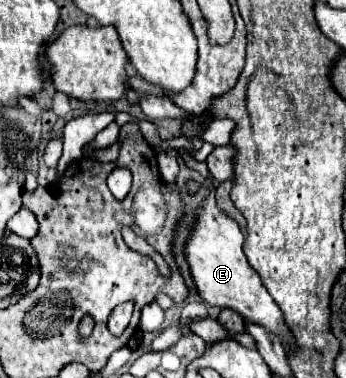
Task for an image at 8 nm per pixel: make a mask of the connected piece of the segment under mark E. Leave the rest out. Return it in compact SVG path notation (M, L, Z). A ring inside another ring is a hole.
M210 195L204 201L204 209L200 211L194 231L192 231L192 237L186 245L186 257L190 263L194 283L200 291L200 297L214 307L232 309L232 311L240 313L246 321L264 327L272 335L280 335L282 343L290 351L296 351L292 331L282 317L282 311L276 307L276 303L268 295L256 269L252 269L252 265L248 263L242 247L244 247L244 233L240 231L238 223L232 217L228 217L226 213L222 213L216 207L214 195Z

